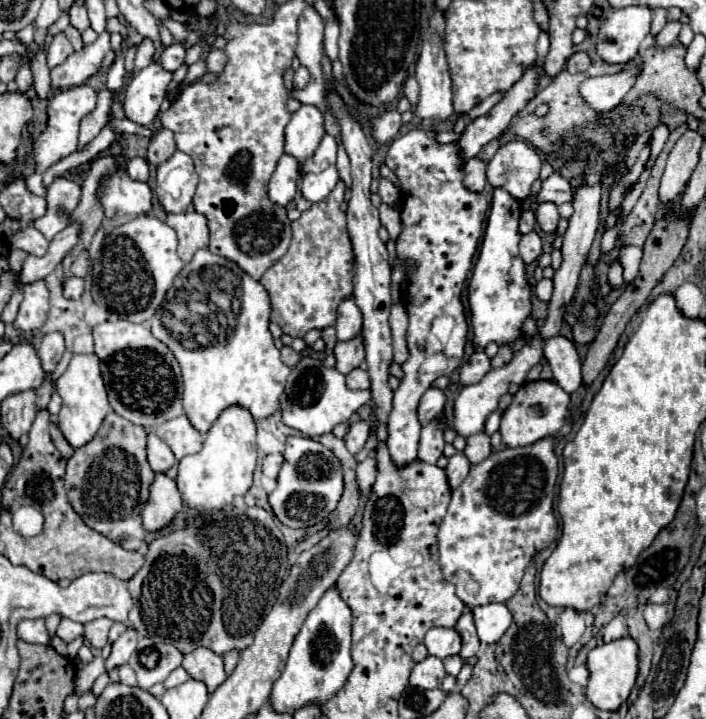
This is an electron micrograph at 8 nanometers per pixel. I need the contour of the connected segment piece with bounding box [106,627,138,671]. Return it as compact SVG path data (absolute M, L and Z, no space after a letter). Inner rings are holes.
M128 627L128 629L112 643L112 653L110 653L110 657L106 659L106 669L110 671L112 667L118 667L118 665L128 663L130 655L132 655L134 649L136 649L136 643L138 643L138 633L136 633L132 627Z

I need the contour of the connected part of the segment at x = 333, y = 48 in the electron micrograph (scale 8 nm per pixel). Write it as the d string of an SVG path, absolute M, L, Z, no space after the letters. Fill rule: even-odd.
M330 17L326 21L326 29L324 29L324 53L328 55L330 61L338 59L338 21L334 17Z

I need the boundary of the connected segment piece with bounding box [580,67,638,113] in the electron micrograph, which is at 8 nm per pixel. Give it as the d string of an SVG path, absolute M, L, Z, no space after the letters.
M630 67L616 75L602 75L602 77L588 77L580 85L580 93L590 107L596 111L610 111L620 105L622 97L632 89L636 81L638 69Z

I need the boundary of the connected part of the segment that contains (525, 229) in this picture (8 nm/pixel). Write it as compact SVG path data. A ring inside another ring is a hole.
M528 209L528 211L522 211L520 215L520 225L518 225L518 233L524 235L524 233L530 233L534 229L534 213Z

